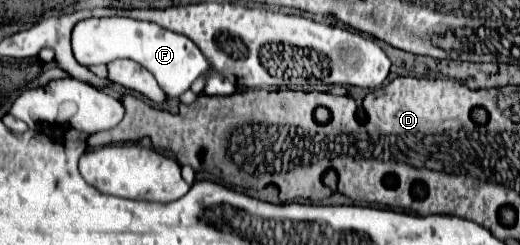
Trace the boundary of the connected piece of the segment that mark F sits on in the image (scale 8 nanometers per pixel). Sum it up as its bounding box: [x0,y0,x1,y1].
[72,17,236,97]

